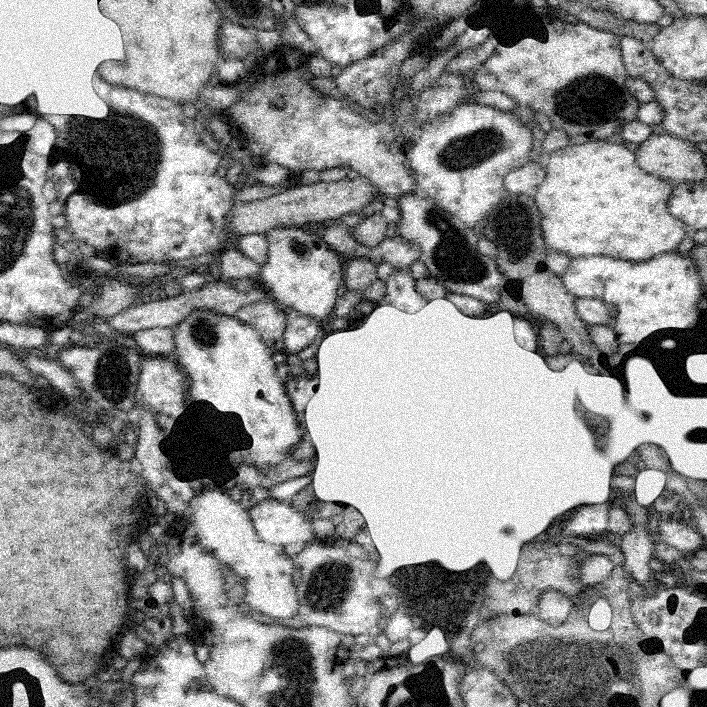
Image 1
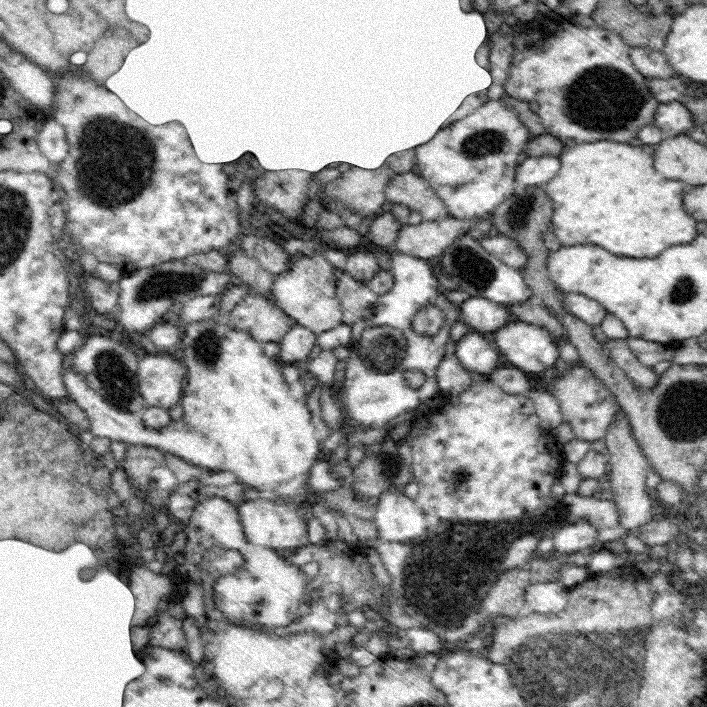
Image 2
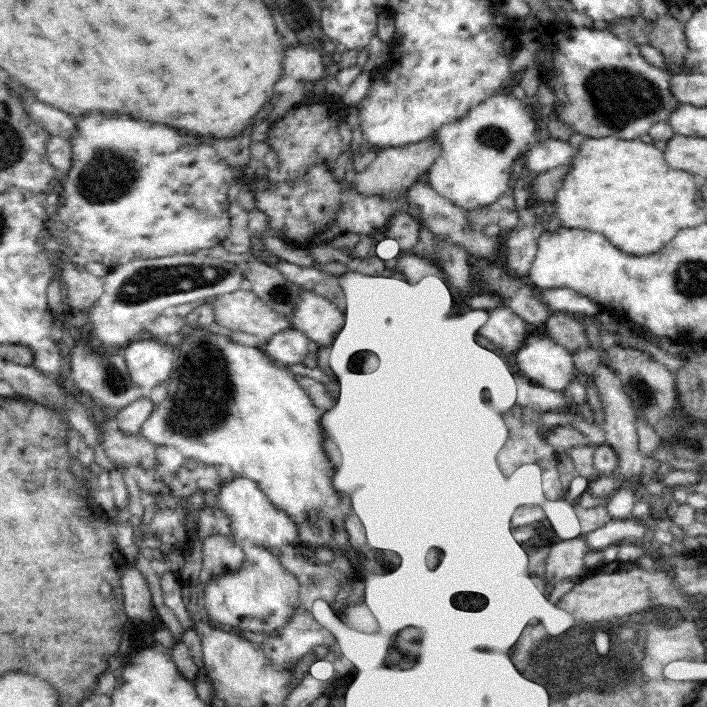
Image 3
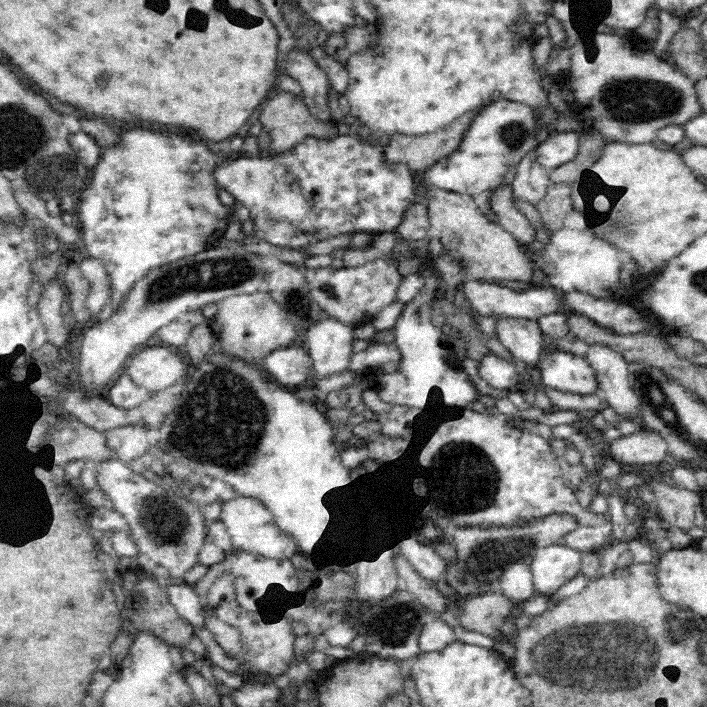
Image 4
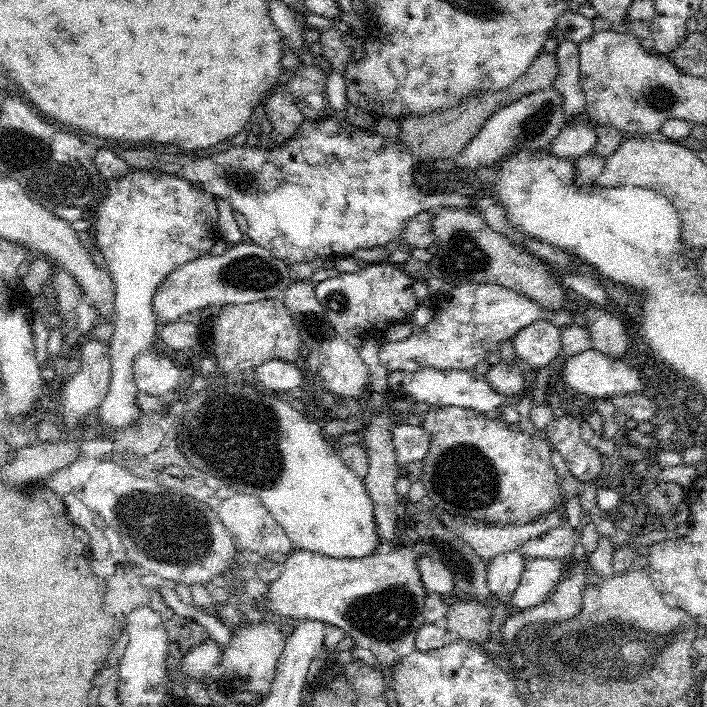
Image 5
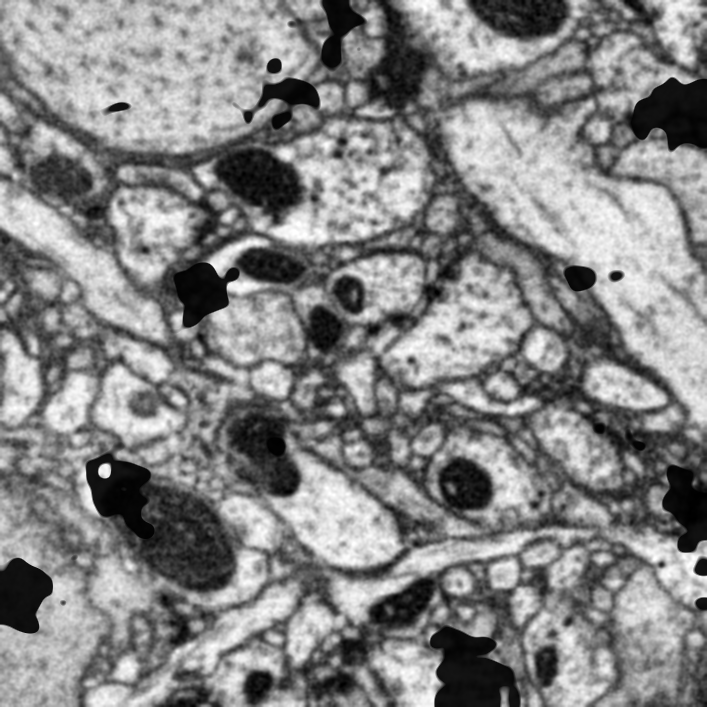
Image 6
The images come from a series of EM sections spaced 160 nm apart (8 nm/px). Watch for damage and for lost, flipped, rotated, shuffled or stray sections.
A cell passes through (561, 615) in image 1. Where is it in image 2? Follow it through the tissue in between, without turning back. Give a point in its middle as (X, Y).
(549, 597)

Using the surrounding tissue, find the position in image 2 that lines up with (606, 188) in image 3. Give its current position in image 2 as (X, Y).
(608, 195)

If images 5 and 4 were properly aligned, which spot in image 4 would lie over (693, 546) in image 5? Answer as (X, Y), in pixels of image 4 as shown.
(696, 549)

